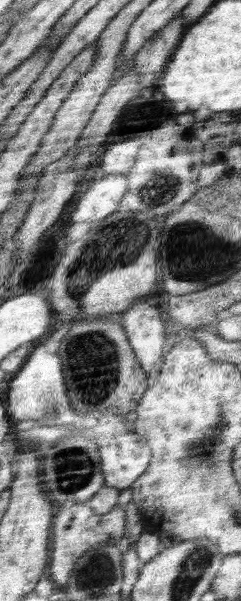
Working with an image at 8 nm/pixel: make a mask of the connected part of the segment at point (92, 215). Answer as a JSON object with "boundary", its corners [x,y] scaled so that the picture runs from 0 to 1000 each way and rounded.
{"boundary":[[[440,290],[411,293],[402,291],[373,306],[365,318],[349,319],[315,339],[315,348],[299,353],[290,366],[299,373],[324,373],[324,369],[382,369],[402,371],[415,366],[456,359],[473,349],[494,349],[490,338],[498,331],[515,328],[515,321],[527,316],[527,290]]]}

